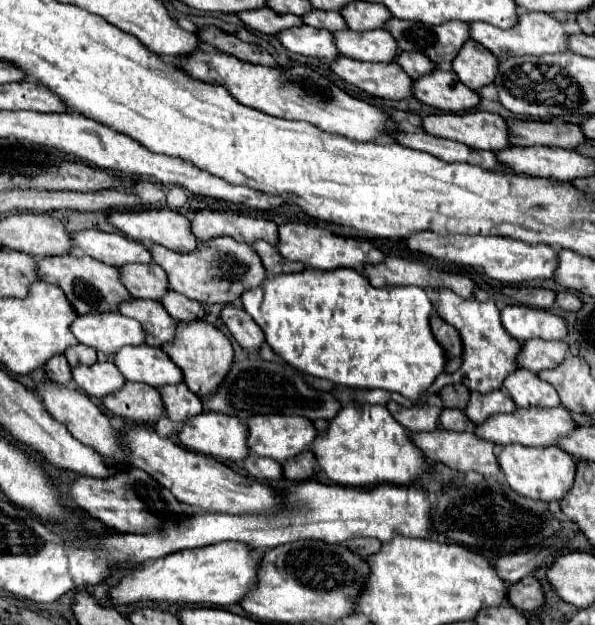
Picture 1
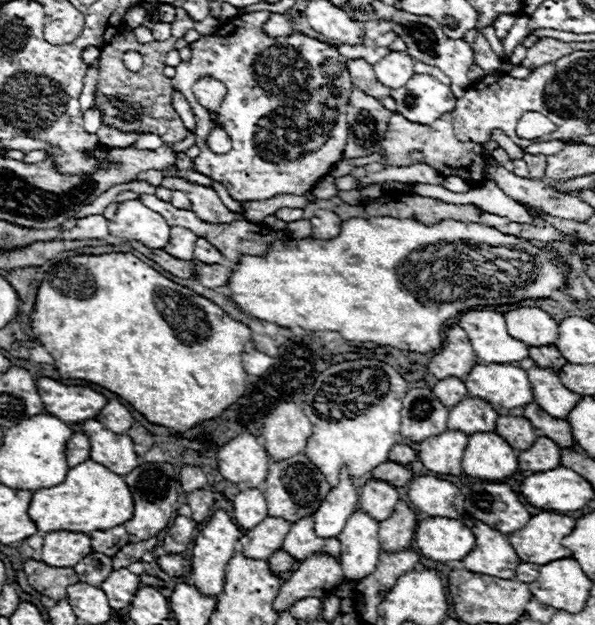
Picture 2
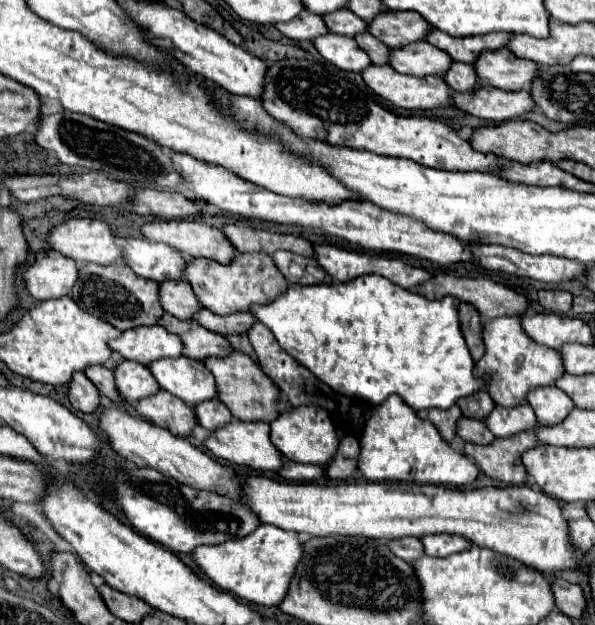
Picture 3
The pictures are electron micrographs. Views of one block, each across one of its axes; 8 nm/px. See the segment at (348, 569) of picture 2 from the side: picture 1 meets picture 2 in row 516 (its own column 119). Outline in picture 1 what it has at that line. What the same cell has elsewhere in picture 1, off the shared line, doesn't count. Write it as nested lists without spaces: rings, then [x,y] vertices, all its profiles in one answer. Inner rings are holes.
[[[148,344],[124,346],[116,352],[112,362],[130,382],[144,382],[154,388],[182,382],[180,370],[174,368],[172,360],[168,360],[160,348]]]

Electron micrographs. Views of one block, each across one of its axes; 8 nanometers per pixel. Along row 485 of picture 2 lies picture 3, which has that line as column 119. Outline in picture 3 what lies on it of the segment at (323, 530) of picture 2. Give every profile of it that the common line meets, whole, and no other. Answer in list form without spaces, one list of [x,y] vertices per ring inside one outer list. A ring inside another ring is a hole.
[[[160,324],[126,330],[126,332],[122,332],[120,338],[110,340],[108,344],[114,352],[122,354],[126,360],[134,360],[134,362],[140,362],[146,366],[160,358],[182,356],[180,336],[168,332]]]

